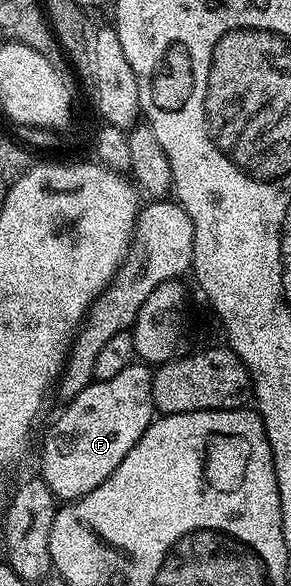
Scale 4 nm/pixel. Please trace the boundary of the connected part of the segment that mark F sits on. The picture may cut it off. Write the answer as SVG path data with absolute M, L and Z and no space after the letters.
M133 362L114 378L98 380L87 384L77 396L71 397L64 408L64 413L52 424L48 437L44 440L44 449L40 452L39 475L46 482L52 495L60 502L81 500L90 490L102 486L106 478L118 470L118 462L130 454L130 450L142 438L144 431L154 419L152 407L152 373L153 369L143 362Z

